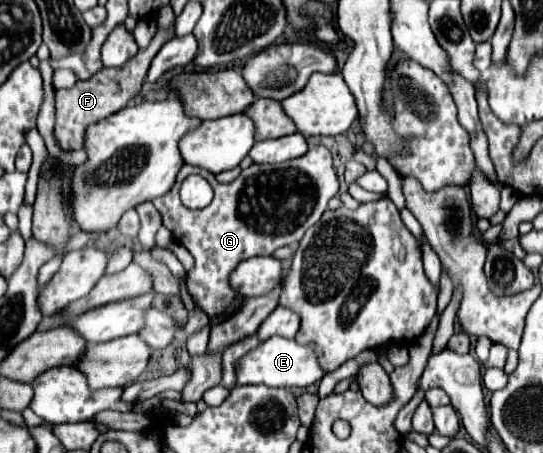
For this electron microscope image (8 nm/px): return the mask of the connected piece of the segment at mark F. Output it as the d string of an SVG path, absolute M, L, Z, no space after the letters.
M174 29L170 31L156 31L152 43L148 45L148 49L140 49L136 59L132 59L130 63L126 63L126 67L122 67L122 71L112 69L112 67L104 67L102 71L98 71L98 75L94 75L88 81L76 81L70 89L58 89L56 91L56 125L54 125L54 137L60 145L62 151L78 151L84 149L84 137L86 137L86 127L118 113L120 109L124 109L128 105L128 101L140 91L144 79L146 79L146 71L150 67L150 61L154 59L154 55L160 51L160 47L174 37Z

